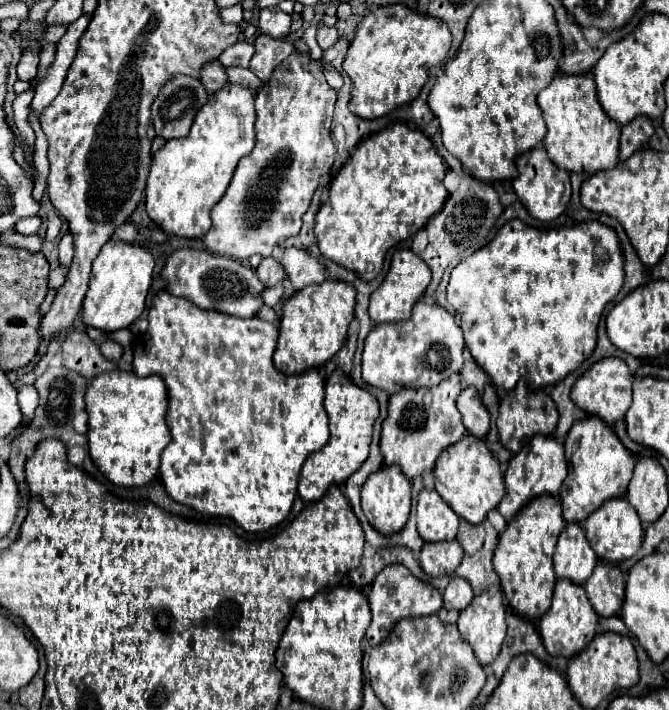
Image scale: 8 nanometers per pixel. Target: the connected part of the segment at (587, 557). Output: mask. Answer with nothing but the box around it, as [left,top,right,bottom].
[554,523,598,585]

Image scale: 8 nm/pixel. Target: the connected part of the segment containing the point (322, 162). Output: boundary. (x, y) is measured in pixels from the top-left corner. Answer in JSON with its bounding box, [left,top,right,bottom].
[198,49,336,263]

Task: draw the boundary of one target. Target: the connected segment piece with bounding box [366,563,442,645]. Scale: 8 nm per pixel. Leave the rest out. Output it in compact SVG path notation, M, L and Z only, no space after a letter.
M388 565L380 575L374 579L368 595L370 611L372 611L372 621L366 631L366 641L370 645L380 643L380 639L386 639L388 631L392 629L394 623L400 619L414 619L414 617L424 617L424 615L434 615L442 607L442 595L438 589L434 589L430 583L420 581L414 577L404 565Z

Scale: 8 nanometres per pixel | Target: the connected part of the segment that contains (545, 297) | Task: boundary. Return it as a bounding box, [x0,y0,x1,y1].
[448,221,624,389]

